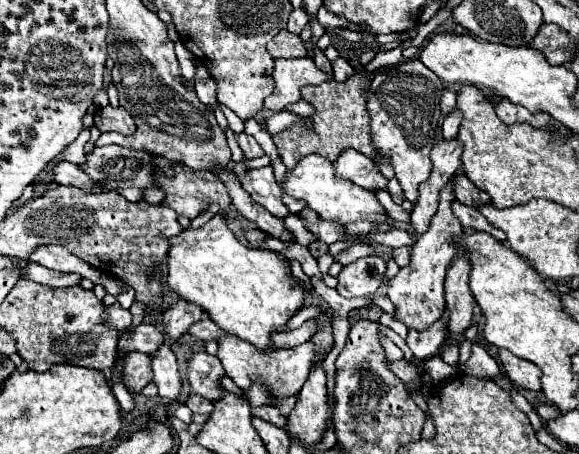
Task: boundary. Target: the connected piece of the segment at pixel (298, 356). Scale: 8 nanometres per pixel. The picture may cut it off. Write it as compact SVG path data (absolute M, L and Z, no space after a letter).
M221 337L217 345L219 345L217 357L227 371L227 377L233 379L233 383L239 389L247 389L251 383L259 381L259 383L265 383L271 395L277 399L283 399L287 395L297 395L309 375L309 369L325 359L325 355L319 357L313 341L307 341L293 349L277 349L275 353L261 353L255 345L241 341L237 337Z

